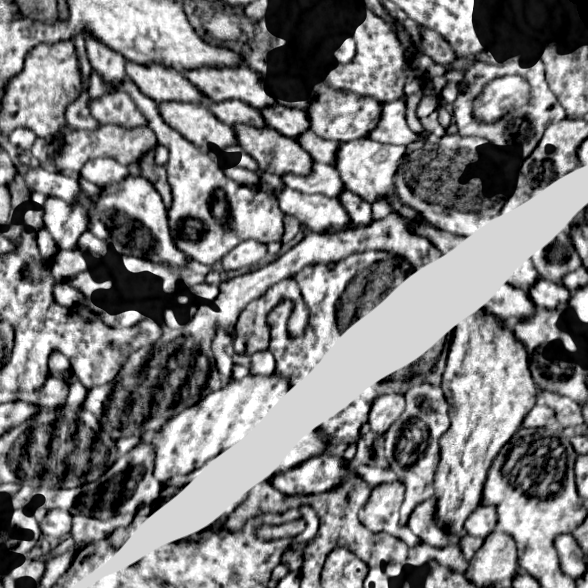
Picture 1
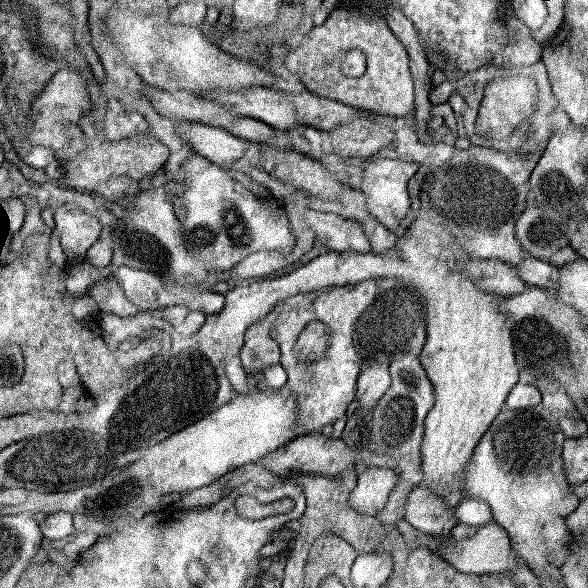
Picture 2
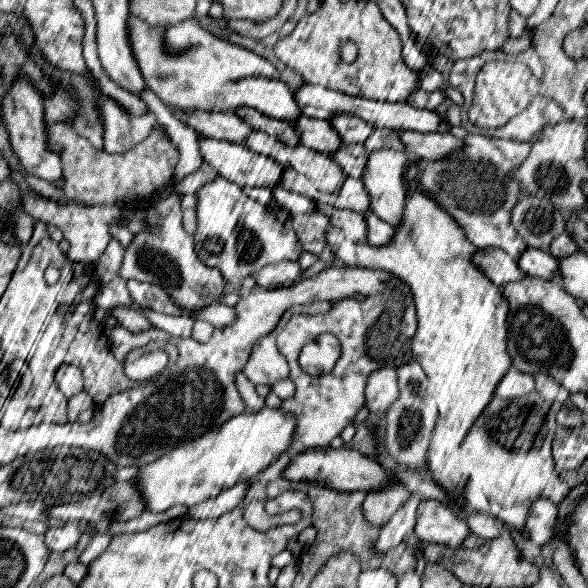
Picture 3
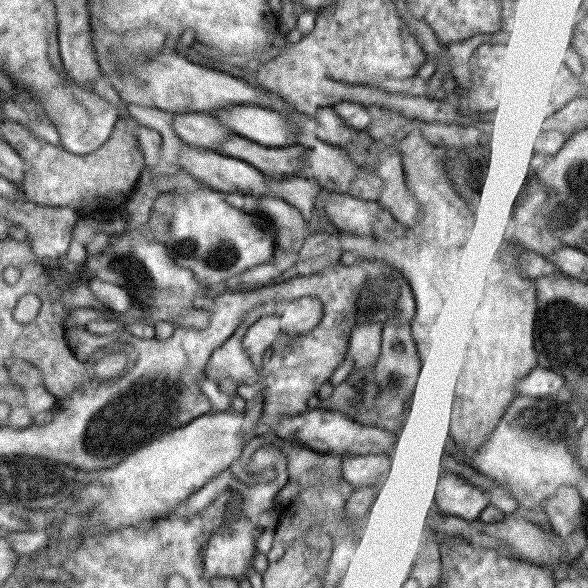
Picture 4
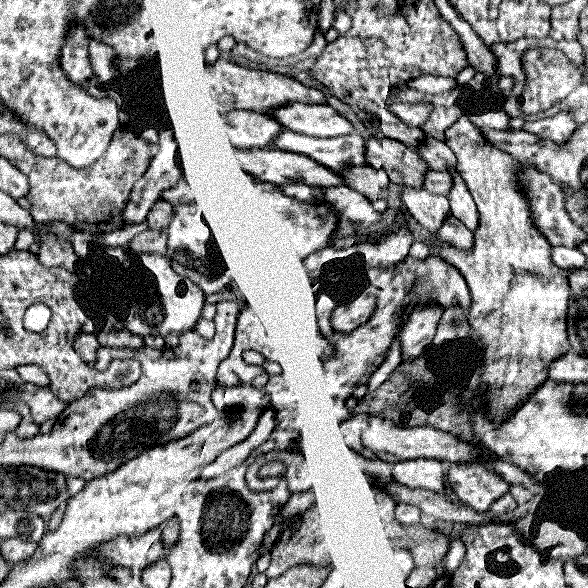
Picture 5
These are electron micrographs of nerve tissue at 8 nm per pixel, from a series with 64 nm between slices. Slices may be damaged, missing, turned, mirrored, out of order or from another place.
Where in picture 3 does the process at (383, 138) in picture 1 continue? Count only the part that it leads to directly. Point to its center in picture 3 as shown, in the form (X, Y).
(431, 147)

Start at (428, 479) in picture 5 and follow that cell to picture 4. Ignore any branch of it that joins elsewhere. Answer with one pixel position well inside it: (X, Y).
(365, 470)

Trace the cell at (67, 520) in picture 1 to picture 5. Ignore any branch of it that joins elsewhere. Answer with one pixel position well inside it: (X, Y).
(15, 551)

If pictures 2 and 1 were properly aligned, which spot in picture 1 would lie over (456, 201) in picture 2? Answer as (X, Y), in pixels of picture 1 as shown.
(442, 183)

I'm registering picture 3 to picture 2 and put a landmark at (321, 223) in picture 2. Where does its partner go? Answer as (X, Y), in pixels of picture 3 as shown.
(328, 235)

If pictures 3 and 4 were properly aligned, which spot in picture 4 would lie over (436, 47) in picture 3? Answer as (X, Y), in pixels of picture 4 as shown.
(431, 33)

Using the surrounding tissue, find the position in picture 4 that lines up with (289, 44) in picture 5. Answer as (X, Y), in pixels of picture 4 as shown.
(246, 45)

